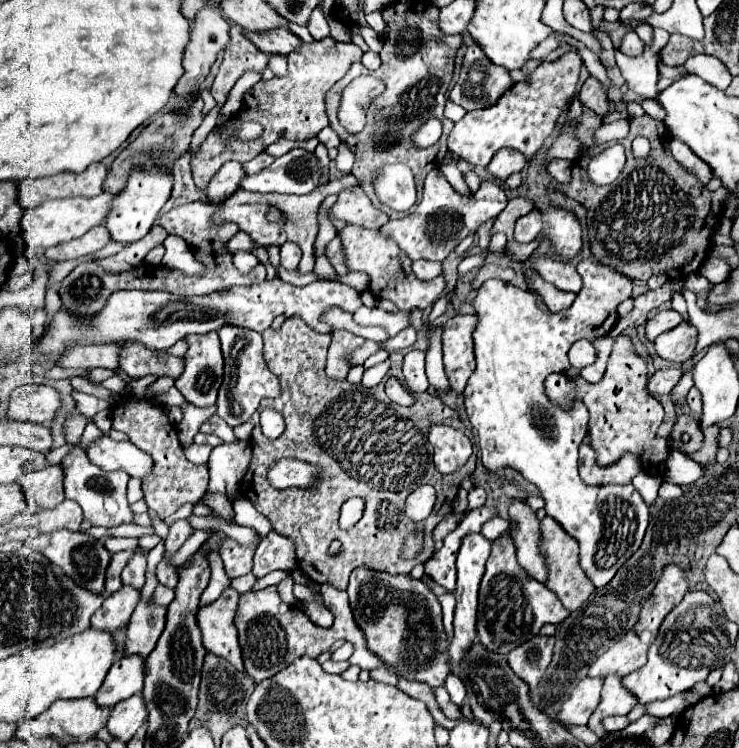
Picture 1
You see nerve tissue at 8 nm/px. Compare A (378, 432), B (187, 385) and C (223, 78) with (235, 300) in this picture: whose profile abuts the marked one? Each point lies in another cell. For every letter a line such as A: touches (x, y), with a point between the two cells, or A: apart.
A: touches (307, 324)
B: touches (199, 333)
C: apart

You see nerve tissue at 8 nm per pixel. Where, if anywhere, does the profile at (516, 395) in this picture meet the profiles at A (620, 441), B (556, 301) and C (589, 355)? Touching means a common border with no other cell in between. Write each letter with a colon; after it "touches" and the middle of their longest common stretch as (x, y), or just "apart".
A: touches (562, 407)
B: touches (564, 308)
C: touches (571, 346)

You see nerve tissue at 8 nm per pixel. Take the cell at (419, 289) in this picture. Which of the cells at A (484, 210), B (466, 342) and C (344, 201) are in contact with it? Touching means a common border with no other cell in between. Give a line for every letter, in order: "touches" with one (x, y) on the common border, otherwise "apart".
A: touches (397, 244)
B: apart
C: touches (362, 226)

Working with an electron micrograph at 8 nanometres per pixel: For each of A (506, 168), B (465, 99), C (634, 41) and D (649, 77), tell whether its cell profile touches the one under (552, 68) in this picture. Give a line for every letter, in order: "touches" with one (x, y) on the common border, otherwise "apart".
A: touches (511, 148)
B: touches (492, 104)
C: apart
D: apart

